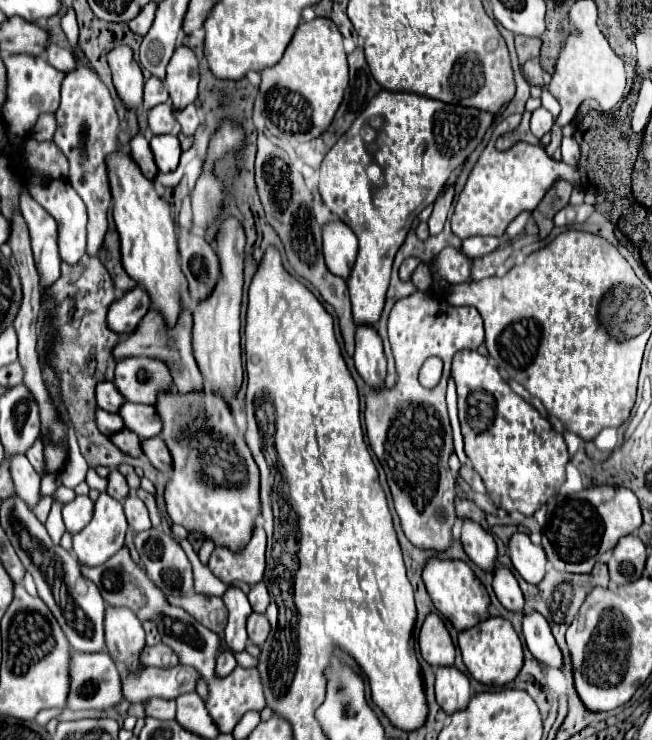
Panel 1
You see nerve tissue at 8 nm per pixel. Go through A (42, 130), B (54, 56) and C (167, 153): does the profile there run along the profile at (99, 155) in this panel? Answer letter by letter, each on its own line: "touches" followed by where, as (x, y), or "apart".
A: touches (55, 126)
B: touches (75, 64)
C: apart

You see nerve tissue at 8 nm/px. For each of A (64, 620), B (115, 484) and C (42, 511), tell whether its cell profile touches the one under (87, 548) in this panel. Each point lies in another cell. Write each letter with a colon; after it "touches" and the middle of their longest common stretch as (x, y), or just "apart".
A: touches (76, 557)
B: touches (112, 497)
C: apart

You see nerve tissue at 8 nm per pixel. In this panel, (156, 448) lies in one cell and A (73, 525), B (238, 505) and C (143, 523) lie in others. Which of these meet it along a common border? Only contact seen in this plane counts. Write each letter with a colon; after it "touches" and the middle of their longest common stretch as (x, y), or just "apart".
A: apart
B: touches (169, 453)
C: apart

